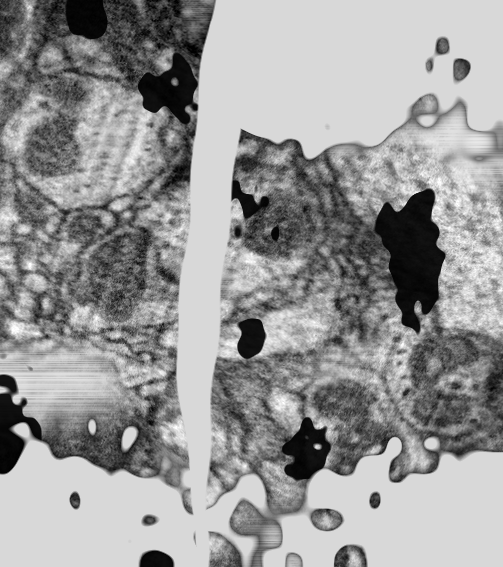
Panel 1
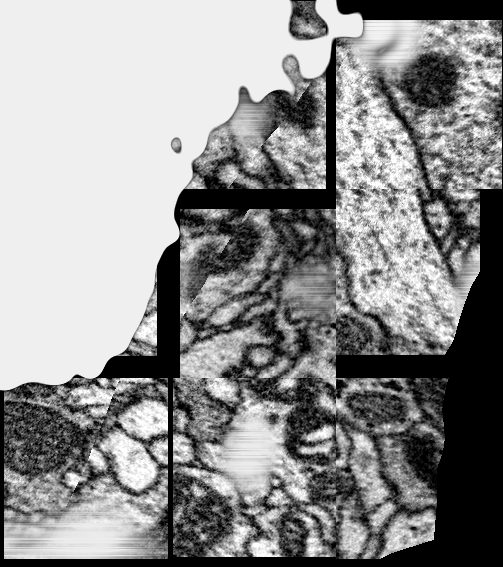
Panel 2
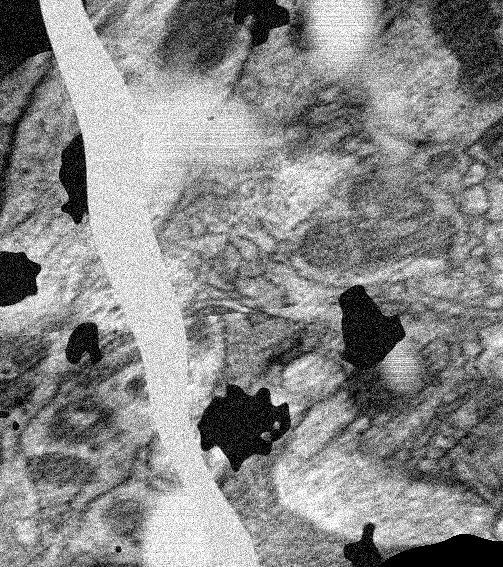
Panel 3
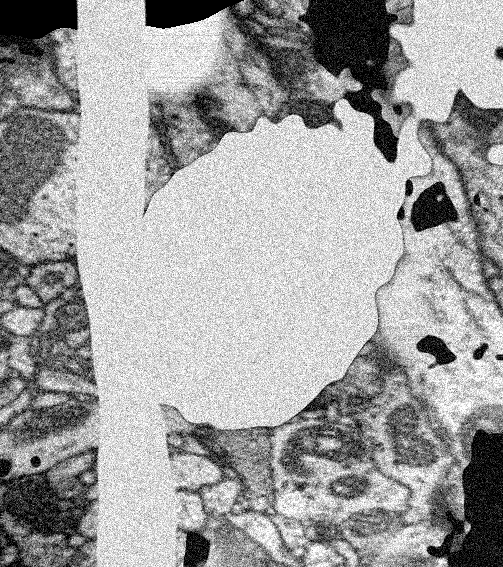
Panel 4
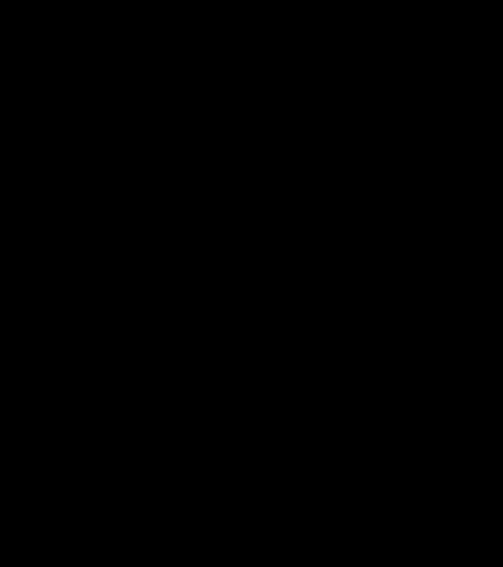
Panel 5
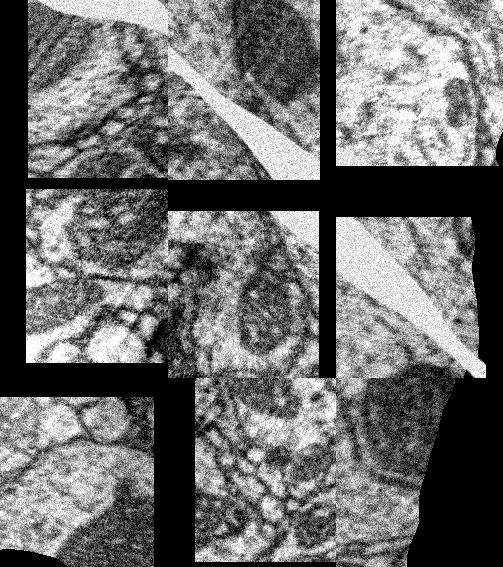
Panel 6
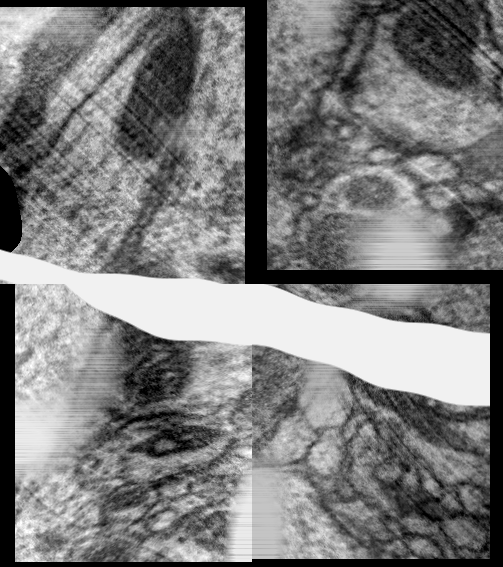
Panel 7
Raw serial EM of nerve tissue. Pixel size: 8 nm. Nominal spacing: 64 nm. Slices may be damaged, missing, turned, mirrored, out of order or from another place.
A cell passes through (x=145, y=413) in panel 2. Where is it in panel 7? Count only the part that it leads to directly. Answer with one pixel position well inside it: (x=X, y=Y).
(x=333, y=406)

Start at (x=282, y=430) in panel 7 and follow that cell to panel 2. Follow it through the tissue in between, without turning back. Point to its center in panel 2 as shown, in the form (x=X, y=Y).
(x=178, y=451)

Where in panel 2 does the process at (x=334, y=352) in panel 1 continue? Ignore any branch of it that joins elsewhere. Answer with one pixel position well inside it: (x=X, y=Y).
(x=263, y=358)

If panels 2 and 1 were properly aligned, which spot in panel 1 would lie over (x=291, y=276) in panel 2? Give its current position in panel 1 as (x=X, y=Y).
(x=330, y=268)

